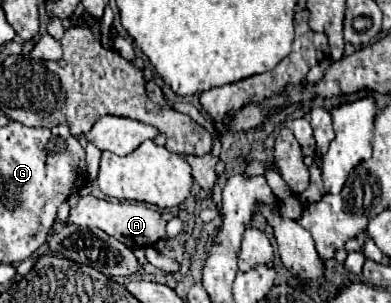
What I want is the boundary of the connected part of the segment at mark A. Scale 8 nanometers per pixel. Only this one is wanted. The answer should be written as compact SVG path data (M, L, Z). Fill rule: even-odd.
M92 195L82 197L76 207L70 209L68 219L64 225L88 225L88 227L98 227L104 233L116 237L130 249L140 249L148 245L156 245L160 239L168 239L166 233L166 221L162 219L162 213L142 205L142 203L130 203L130 201L110 201L110 199L96 199Z

